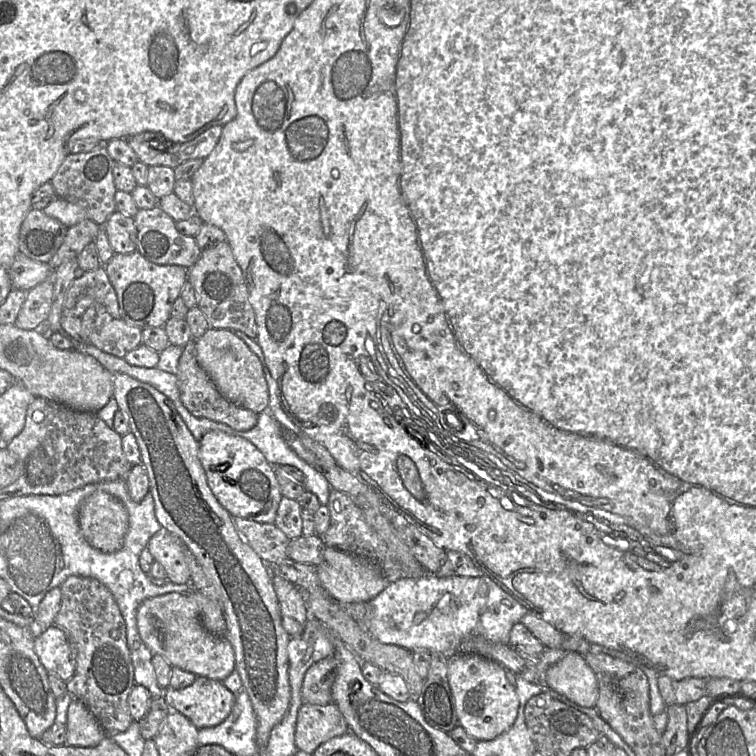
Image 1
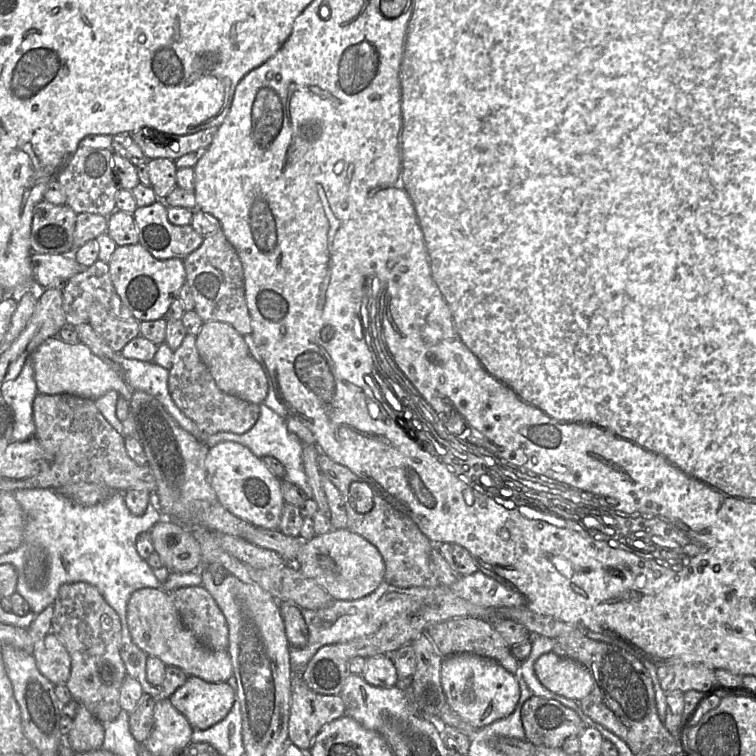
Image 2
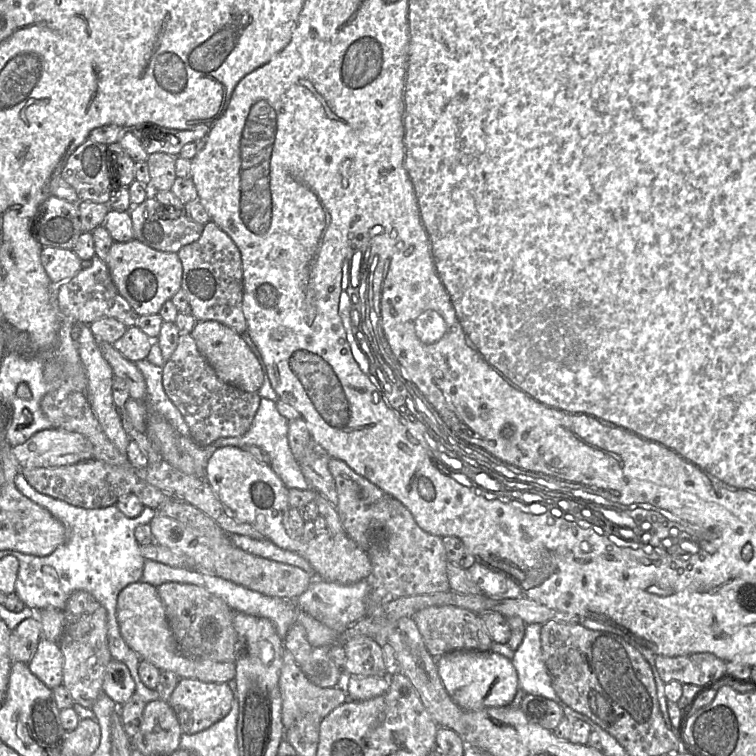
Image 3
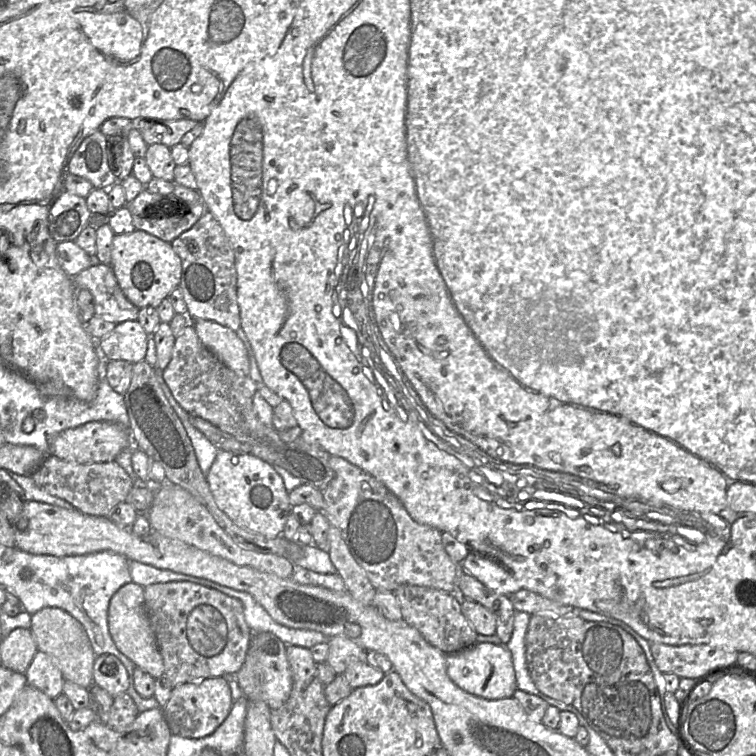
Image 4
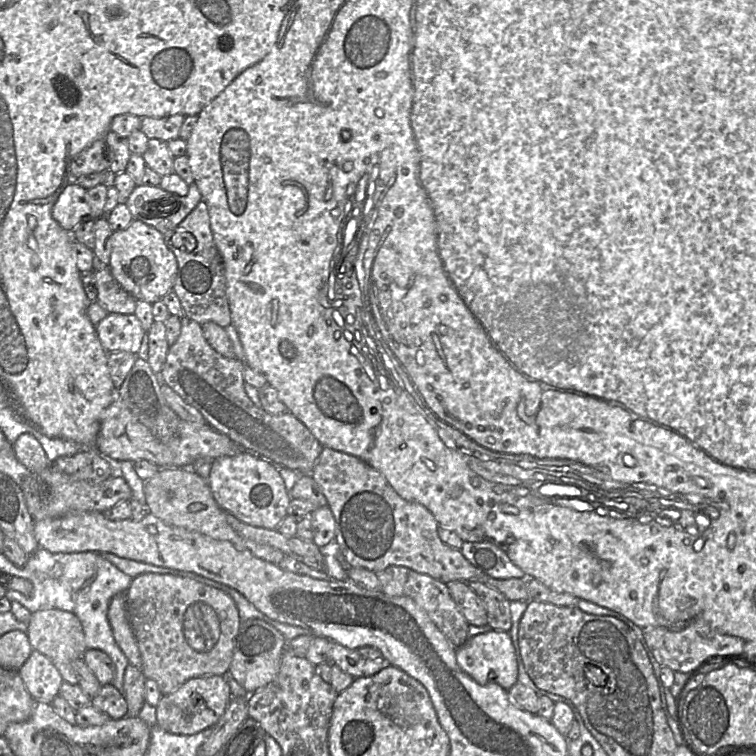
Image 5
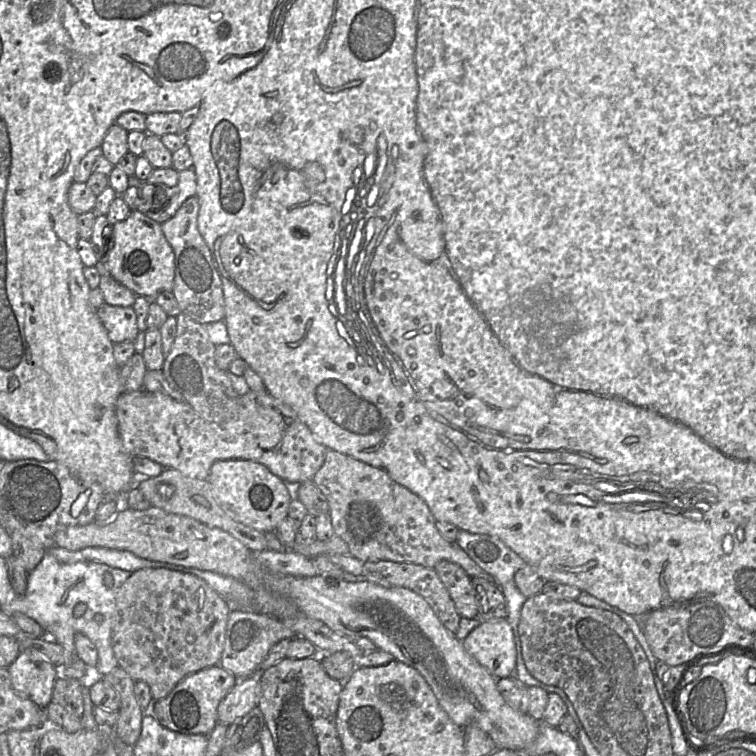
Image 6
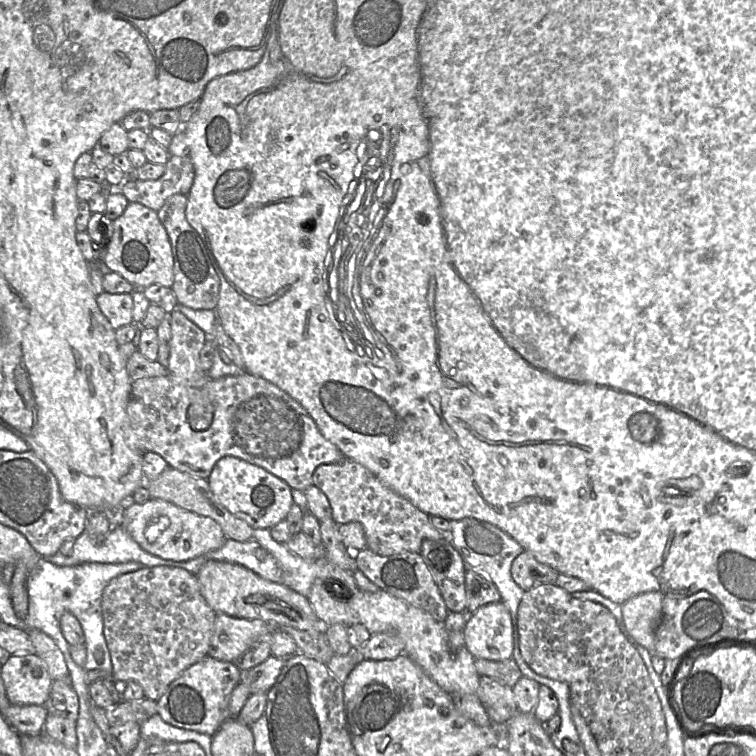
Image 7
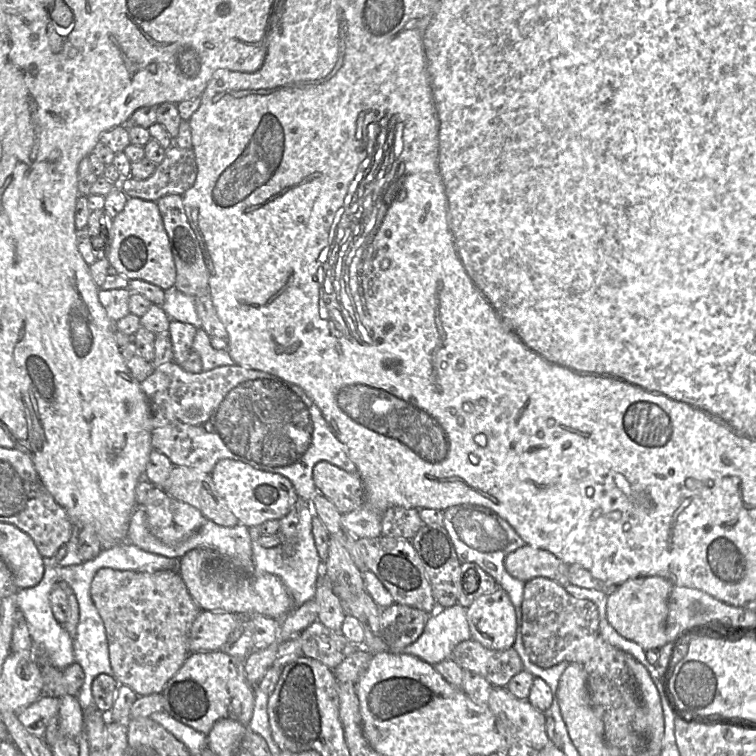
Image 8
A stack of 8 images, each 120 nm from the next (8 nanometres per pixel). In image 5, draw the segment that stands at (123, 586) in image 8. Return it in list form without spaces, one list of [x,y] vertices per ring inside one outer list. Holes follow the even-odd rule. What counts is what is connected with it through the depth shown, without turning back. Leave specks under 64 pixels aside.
[[[144,573],[132,578],[129,587],[125,591],[125,599],[128,620],[136,638],[142,658],[140,670],[146,679],[154,680],[157,683],[163,696],[171,693],[191,678],[205,675],[230,675],[228,671],[232,661],[235,640],[241,620],[238,609],[233,599],[228,594],[193,579],[170,574]]]

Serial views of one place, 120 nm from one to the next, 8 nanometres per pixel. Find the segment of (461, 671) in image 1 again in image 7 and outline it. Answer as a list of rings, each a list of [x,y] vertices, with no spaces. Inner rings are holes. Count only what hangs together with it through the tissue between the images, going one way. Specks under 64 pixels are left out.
[[[502,601],[478,608],[464,629],[465,646],[475,659],[506,661],[513,656],[513,625]]]

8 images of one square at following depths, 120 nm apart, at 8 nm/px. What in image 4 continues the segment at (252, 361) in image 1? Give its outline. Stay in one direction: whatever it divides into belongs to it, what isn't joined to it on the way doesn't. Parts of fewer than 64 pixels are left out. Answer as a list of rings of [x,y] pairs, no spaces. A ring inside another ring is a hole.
[[[213,320],[190,321],[202,343],[239,375],[250,374],[247,349],[237,333]]]

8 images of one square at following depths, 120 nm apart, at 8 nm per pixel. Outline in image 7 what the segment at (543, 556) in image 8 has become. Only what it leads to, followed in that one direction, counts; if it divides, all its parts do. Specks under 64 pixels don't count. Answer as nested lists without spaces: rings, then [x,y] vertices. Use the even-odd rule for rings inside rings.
[[[525,550],[513,560],[511,565],[512,579],[523,591],[542,584],[554,584],[559,574],[549,565],[538,562]]]

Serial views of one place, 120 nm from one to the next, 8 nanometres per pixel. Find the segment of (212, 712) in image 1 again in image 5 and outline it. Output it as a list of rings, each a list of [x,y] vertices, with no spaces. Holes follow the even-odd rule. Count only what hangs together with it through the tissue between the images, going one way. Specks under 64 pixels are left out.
[[[205,675],[191,678],[156,706],[156,724],[172,734],[192,735],[212,727],[225,712],[231,698],[228,675]]]

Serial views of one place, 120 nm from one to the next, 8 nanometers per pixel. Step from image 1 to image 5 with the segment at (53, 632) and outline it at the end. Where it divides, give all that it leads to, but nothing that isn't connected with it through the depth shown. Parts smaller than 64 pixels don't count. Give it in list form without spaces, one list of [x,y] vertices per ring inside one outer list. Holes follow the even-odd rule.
[[[32,650],[18,673],[36,702],[51,703],[59,694],[63,679],[52,661],[42,653]]]

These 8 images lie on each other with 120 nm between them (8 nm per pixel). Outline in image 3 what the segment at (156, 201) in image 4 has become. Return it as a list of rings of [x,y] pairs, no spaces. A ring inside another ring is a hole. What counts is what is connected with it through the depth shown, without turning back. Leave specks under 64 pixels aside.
[[[152,193],[141,204],[132,206],[129,212],[134,237],[147,246],[164,252],[178,253],[183,246],[197,241],[205,226],[205,224],[191,220],[182,211],[171,211],[162,208]]]

